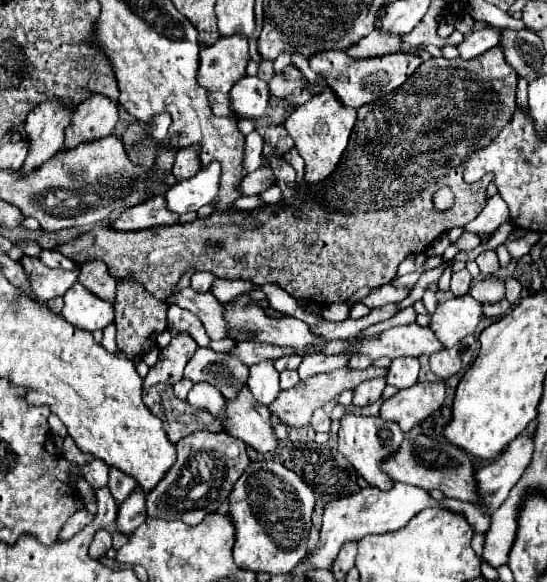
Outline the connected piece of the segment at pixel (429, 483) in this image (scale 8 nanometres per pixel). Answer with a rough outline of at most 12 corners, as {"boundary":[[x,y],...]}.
{"boundary":[[426,435],[382,469],[394,481],[478,501],[470,455]]}

